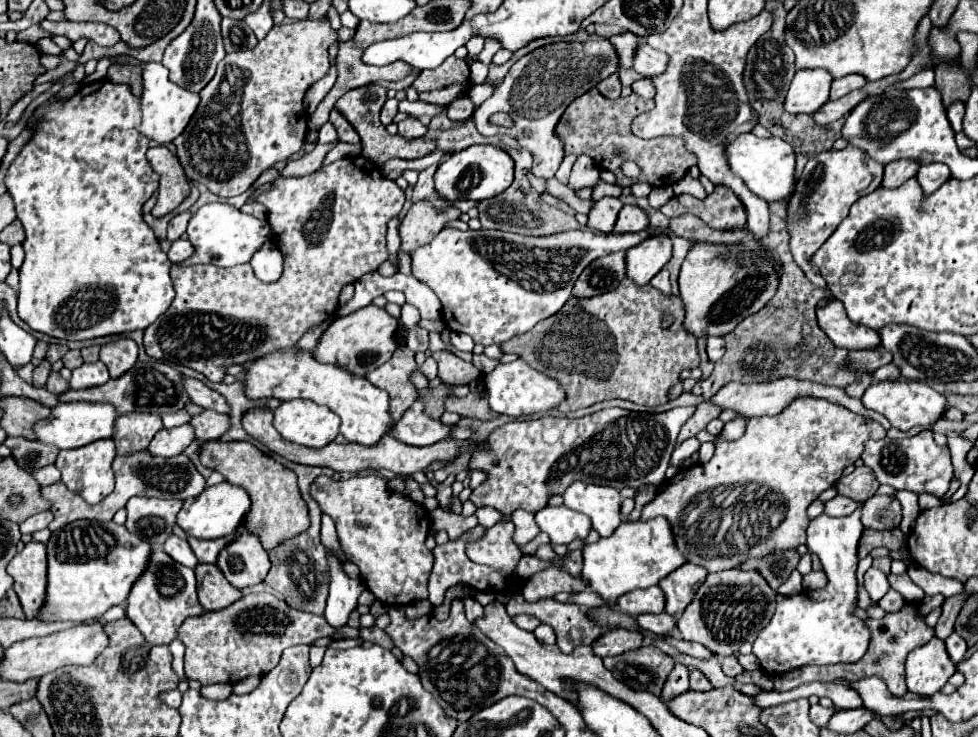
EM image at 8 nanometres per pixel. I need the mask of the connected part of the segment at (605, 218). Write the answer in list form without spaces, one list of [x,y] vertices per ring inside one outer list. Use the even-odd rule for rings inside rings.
[[[603,197],[601,201],[597,201],[589,213],[589,227],[597,229],[601,233],[611,233],[615,227],[615,219],[621,211],[623,203],[615,197]]]

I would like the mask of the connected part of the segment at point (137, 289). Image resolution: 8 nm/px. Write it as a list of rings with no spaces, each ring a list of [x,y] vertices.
[[[107,79],[91,83],[91,85],[83,85],[81,91],[77,91],[75,97],[71,97],[69,101],[57,101],[55,97],[49,99],[29,119],[29,125],[35,127],[35,135],[23,147],[23,151],[17,155],[17,159],[11,163],[11,167],[5,175],[5,185],[15,201],[17,219],[23,223],[23,229],[25,229],[25,241],[23,241],[25,261],[19,269],[21,281],[19,281],[19,291],[17,291],[19,293],[17,311],[19,311],[21,321],[25,321],[33,331],[45,333],[55,339],[65,339],[65,341],[85,341],[85,339],[107,337],[107,335],[125,335],[131,331],[145,331],[159,315],[163,315],[171,307],[171,303],[175,299],[173,283],[169,277],[171,261],[161,251],[159,241],[157,241],[155,233],[151,231],[151,227],[143,221],[143,211],[141,211],[143,203],[157,191],[159,175],[149,167],[149,163],[145,159],[145,153],[149,149],[149,139],[135,129],[139,125],[139,119],[141,119],[139,97],[133,97],[131,89],[127,85],[115,85]]]

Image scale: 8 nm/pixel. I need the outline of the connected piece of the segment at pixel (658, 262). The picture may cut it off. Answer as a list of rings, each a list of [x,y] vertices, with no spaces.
[[[651,227],[651,239],[627,251],[627,277],[637,285],[647,285],[671,259],[671,235],[663,227]]]

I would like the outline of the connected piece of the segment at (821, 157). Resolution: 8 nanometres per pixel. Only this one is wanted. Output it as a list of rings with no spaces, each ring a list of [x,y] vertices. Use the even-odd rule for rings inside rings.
[[[847,145],[845,149],[829,149],[811,157],[803,169],[803,175],[797,181],[797,189],[787,203],[787,229],[791,233],[791,251],[797,265],[805,271],[805,275],[817,285],[825,287],[819,269],[813,267],[813,255],[817,249],[829,239],[829,235],[837,229],[837,225],[847,217],[849,207],[865,195],[865,189],[871,185],[875,175],[883,175],[883,165],[875,163],[865,151],[859,147]]]

